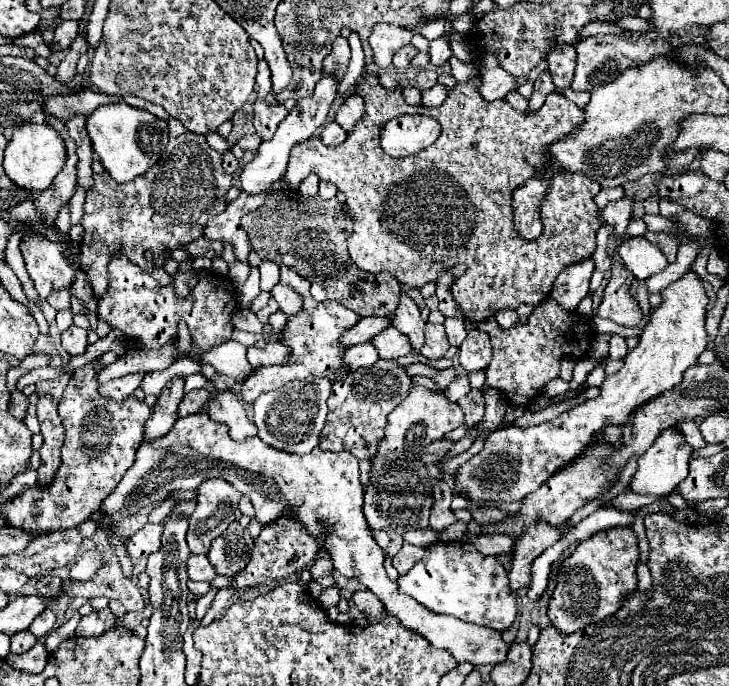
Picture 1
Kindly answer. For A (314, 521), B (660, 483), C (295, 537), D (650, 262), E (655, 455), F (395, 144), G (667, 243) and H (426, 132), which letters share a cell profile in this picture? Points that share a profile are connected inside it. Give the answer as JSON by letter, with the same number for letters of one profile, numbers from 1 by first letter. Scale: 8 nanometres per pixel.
{"A":1,"B":2,"C":3,"D":4,"E":2,"F":5,"G":6,"H":5}

